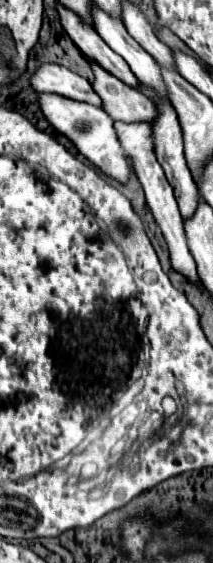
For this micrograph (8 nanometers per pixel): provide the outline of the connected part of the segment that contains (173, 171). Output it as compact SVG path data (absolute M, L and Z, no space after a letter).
M139 84L137 88L141 94L145 94L153 104L155 104L155 110L157 110L157 116L153 120L153 144L155 144L155 154L157 154L157 162L161 164L161 168L165 170L165 176L169 180L169 184L173 186L175 190L175 198L179 202L179 210L181 210L181 216L183 218L189 218L189 214L193 214L193 210L197 208L197 186L195 186L195 180L191 176L191 170L187 166L187 160L185 160L185 154L183 154L183 134L181 134L181 126L179 126L179 120L177 120L177 114L173 110L173 106L155 92L155 88L147 86L147 84Z

